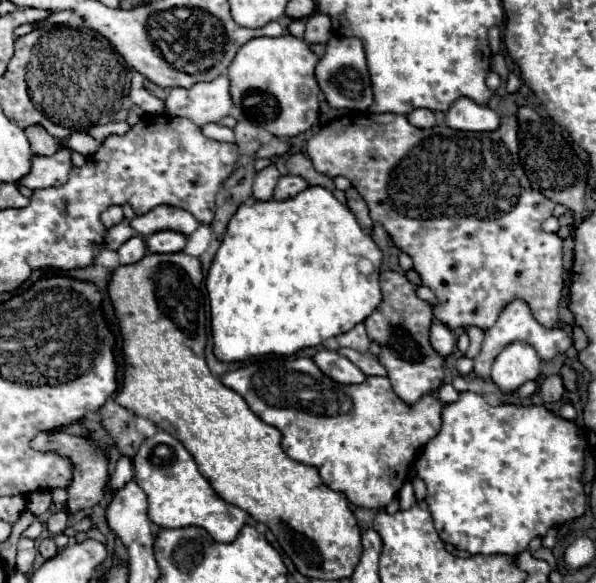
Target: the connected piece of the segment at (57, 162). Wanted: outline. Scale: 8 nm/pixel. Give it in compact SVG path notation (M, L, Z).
M60 148L52 156L32 156L30 172L16 182L16 186L26 186L30 190L60 186L68 180L68 172L72 168L70 150Z

